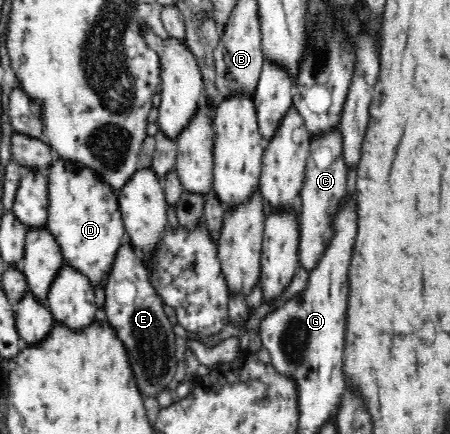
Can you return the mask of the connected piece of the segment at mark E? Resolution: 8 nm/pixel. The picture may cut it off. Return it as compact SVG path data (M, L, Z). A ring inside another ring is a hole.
M124 238L116 252L104 289L106 321L116 330L118 338L128 350L128 360L130 360L136 384L142 392L142 399L148 396L157 397L159 391L168 389L178 369L175 321L164 312L165 303L153 288L149 271L142 260L136 256L128 238Z

